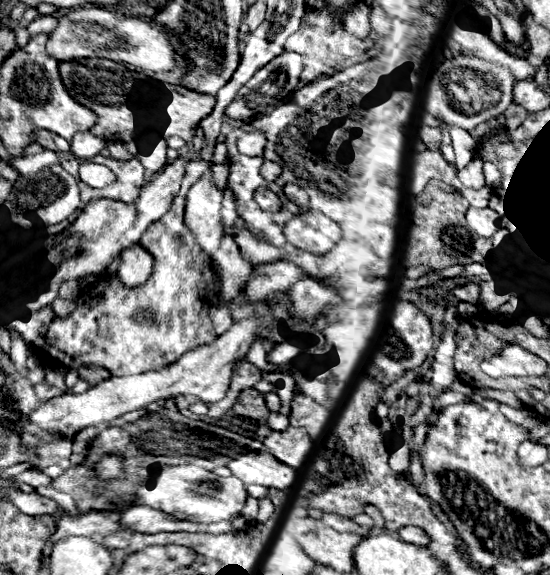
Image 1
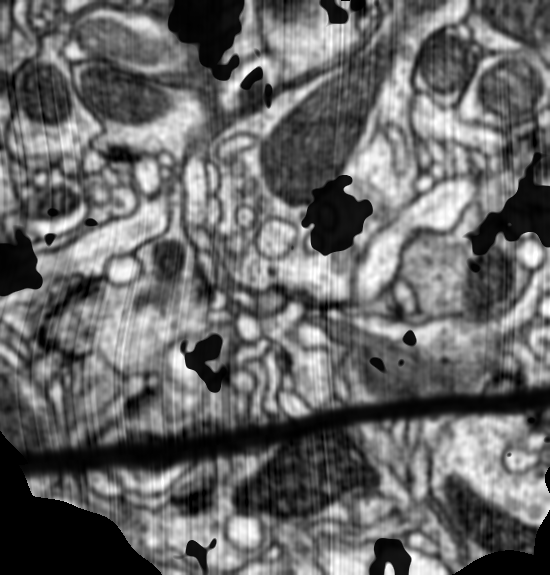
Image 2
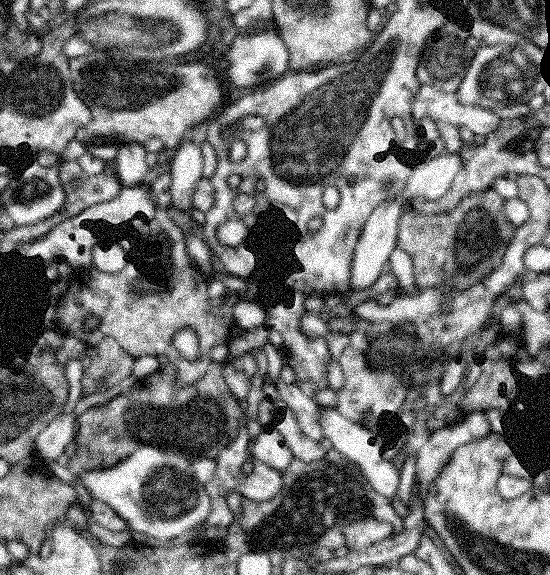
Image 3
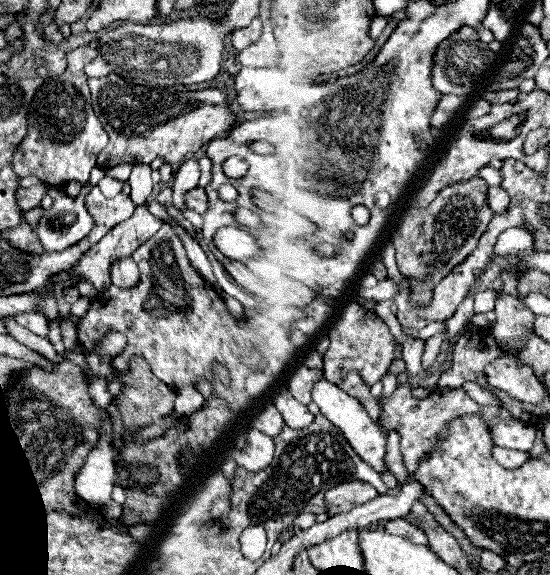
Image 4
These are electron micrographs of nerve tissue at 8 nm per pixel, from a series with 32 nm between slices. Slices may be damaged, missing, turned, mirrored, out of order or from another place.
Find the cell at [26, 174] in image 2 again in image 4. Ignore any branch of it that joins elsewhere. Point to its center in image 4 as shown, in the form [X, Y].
[26, 198]

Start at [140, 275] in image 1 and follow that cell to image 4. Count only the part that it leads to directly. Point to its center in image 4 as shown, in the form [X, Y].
[125, 274]

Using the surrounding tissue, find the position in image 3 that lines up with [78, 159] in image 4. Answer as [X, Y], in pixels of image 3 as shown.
[53, 133]

